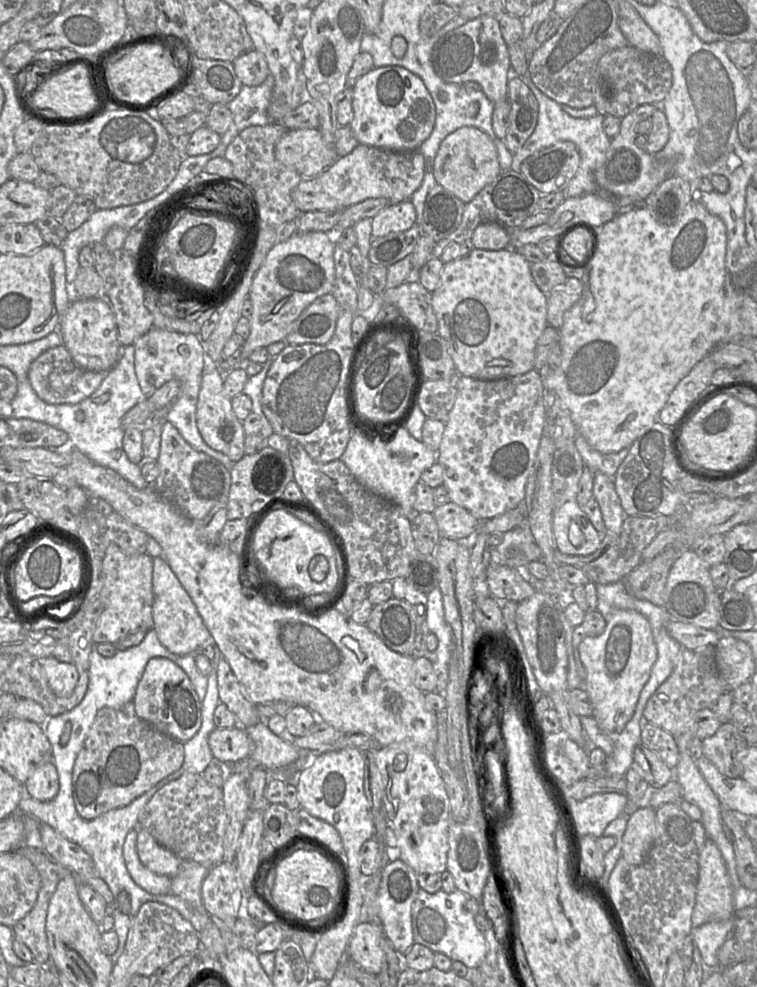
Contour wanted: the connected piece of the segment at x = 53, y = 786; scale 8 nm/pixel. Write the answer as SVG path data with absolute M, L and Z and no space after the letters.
M53 762L44 763L34 769L23 784L25 795L39 801L54 799L59 791L59 775Z

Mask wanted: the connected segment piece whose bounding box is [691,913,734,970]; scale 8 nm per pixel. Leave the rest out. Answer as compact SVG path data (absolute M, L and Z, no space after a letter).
M734 913L727 921L707 922L699 927L693 928L692 936L696 943L705 967L709 969L720 969L717 958L717 950L723 944L727 934L733 929Z

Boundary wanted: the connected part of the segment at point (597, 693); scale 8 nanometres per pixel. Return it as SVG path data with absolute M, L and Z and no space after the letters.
M619 610L606 621L604 631L596 637L584 638L579 647L581 661L586 670L584 689L592 704L592 716L600 730L607 735L618 735L633 716L639 695L650 677L657 659L657 648L646 617L634 610Z

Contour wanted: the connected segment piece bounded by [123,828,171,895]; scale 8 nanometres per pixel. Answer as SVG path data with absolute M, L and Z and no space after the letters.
M137 828L129 831L123 844L123 858L130 876L138 886L150 894L169 894L171 878L155 874L141 863L136 850L137 831Z

